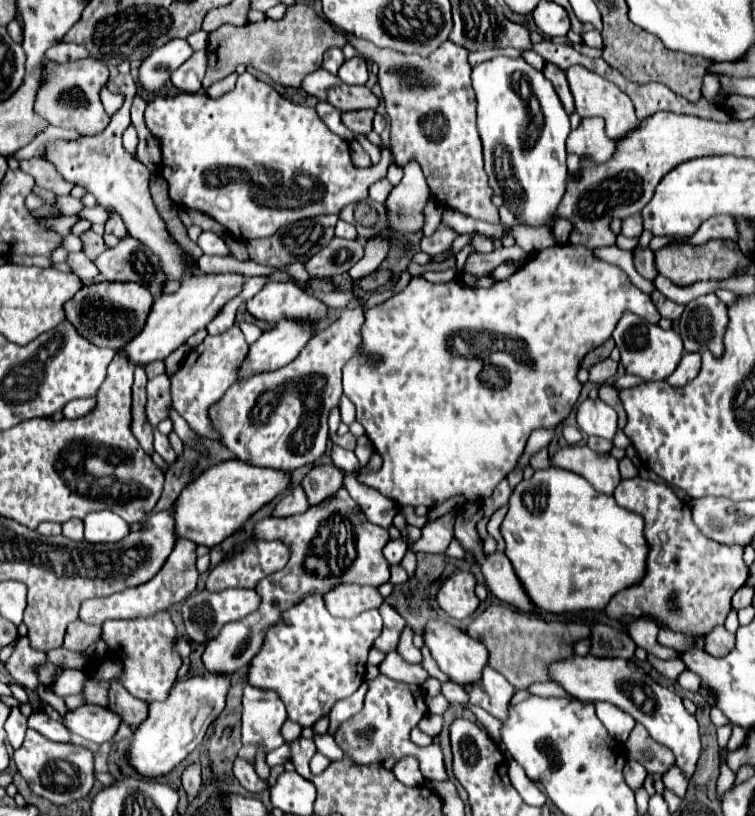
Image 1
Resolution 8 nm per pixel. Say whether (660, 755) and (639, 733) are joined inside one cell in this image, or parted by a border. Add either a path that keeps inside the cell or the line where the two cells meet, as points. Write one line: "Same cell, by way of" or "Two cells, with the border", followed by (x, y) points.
Same cell, by way of (650, 747)

